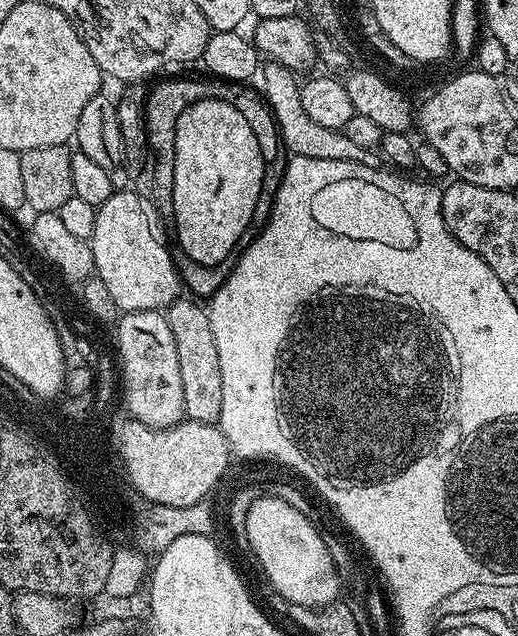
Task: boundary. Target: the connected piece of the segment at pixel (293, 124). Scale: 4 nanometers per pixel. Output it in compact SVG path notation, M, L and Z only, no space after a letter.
M267 60L260 69L262 77L262 91L274 118L278 123L278 131L282 137L283 148L293 156L314 158L314 159L336 159L340 162L360 163L361 166L373 170L385 166L385 158L377 150L370 150L357 146L352 139L349 139L343 130L330 129L313 122L305 113L301 84L297 82L295 72L283 67L275 61Z

